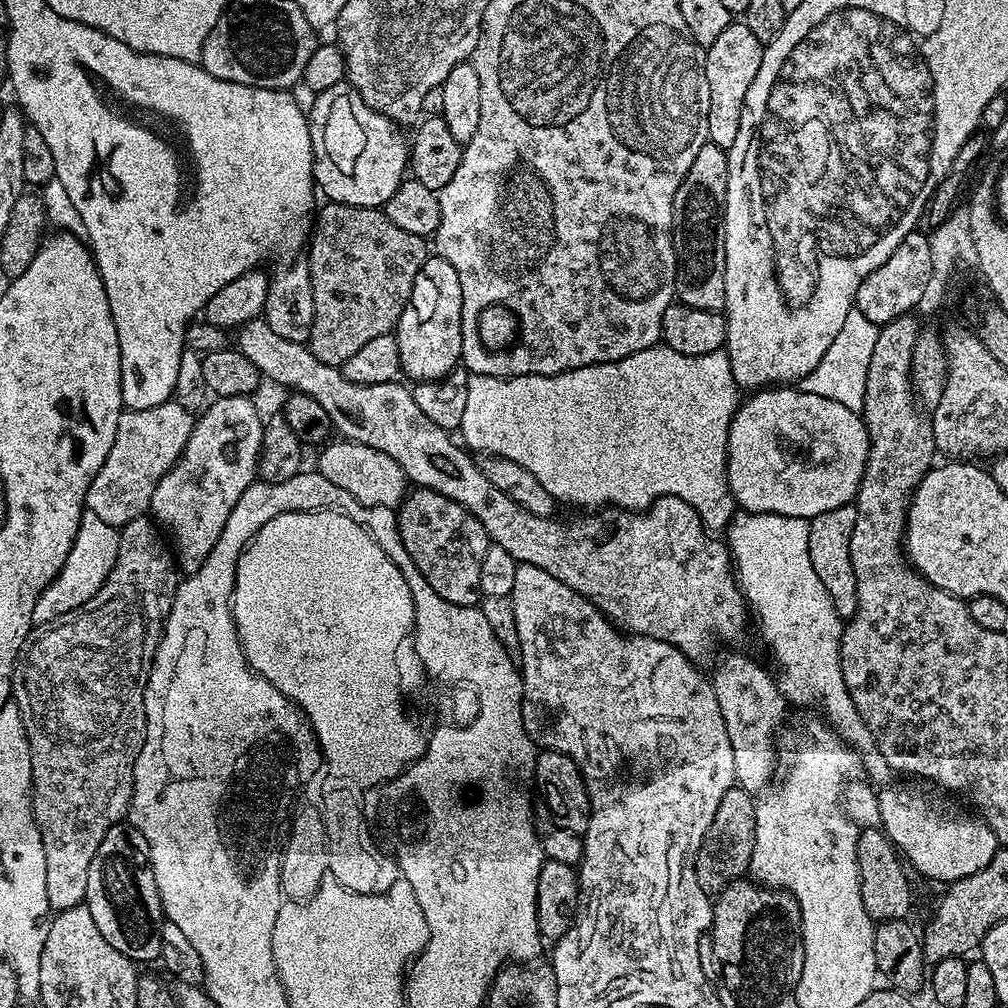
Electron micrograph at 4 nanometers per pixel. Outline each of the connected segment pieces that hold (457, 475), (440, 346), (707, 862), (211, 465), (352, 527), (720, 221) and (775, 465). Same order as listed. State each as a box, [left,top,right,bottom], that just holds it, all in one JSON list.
[[234,318,750,662],[394,254,462,382],[696,786,756,898],[150,396,265,574],[232,512,421,789],[674,144,728,312],[728,386,868,521]]

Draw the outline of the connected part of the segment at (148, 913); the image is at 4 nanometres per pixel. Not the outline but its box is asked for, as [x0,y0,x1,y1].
[84,822,166,962]

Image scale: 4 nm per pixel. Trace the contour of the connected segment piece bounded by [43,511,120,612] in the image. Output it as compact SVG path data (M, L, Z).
M85 511L84 517L80 520L78 534L72 543L70 554L60 573L53 578L50 586L46 586L43 599L45 601L64 600L62 608L65 612L82 606L90 599L90 594L96 592L106 582L106 578L118 558L119 541L120 533L114 526L102 522L102 518L98 518L98 514Z

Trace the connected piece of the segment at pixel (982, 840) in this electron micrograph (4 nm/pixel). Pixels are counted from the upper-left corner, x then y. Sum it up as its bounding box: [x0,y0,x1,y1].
[878,782,998,885]

